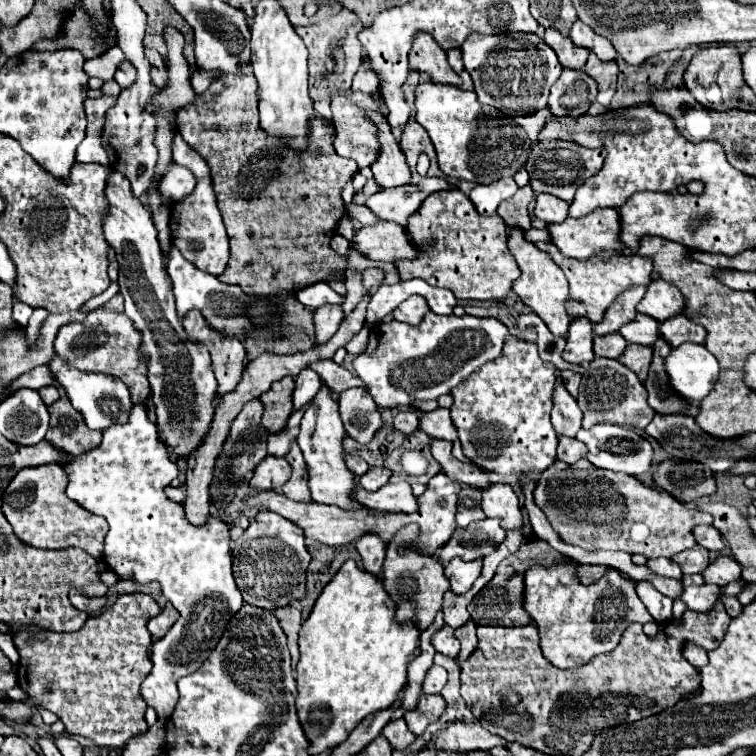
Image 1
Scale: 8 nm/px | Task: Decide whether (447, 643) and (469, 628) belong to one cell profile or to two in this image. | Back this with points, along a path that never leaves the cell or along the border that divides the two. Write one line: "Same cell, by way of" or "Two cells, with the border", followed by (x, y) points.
Two cells, with the border (455, 630), (456, 639), (458, 639), (458, 641), (461, 643), (461, 649), (460, 652), (457, 652), (456, 660)

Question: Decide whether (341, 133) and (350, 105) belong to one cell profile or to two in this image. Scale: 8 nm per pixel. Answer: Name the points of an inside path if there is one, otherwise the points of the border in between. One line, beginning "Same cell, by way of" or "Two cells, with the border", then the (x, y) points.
Same cell, by way of (349, 121)

